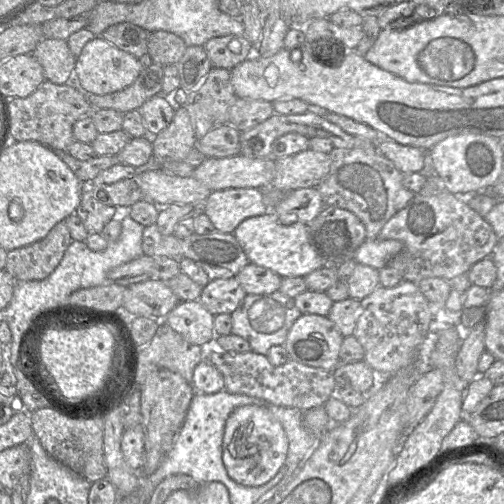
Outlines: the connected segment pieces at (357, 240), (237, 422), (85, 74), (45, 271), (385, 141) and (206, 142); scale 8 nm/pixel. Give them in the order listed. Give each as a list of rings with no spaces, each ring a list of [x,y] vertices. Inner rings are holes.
[[[334,206],[324,207],[306,225],[310,242],[321,257],[324,268],[337,268],[352,260],[356,249],[366,240],[363,223],[356,215],[346,209]]]
[[[243,405],[226,420],[222,460],[228,476],[242,486],[258,487],[269,482],[284,466],[288,439],[281,423],[265,407]]]
[[[95,36],[94,39],[86,43],[80,56],[77,58],[74,68],[74,79],[71,83],[77,88],[81,88],[84,92],[106,95],[130,86],[140,73],[139,59],[120,50],[102,37]]]
[[[61,221],[43,239],[8,251],[5,270],[16,281],[44,280],[59,265],[72,242],[66,223]]]
[[[382,138],[376,147],[402,174],[418,173],[424,167],[424,151],[420,148],[402,145],[388,138]]]
[[[230,124],[221,125],[197,140],[195,148],[207,158],[225,158],[240,154],[240,131]]]

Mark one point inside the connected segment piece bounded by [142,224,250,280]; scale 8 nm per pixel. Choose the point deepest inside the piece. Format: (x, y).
(220, 255)

